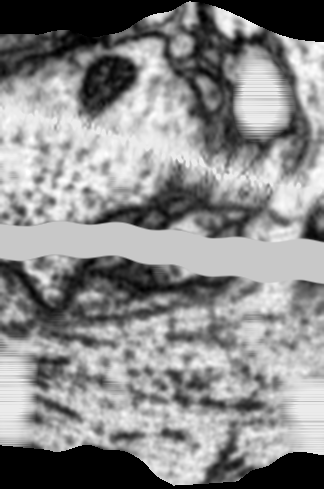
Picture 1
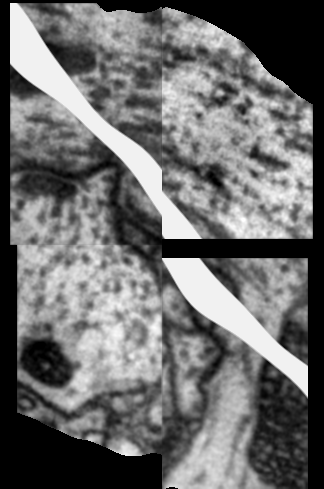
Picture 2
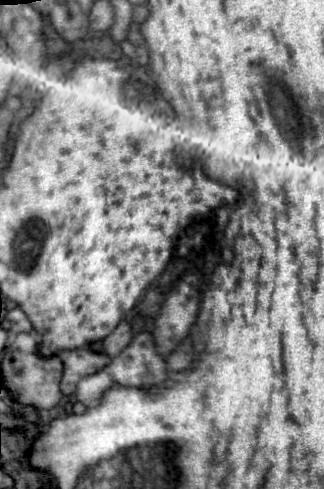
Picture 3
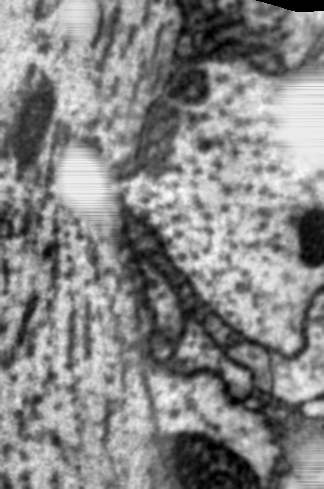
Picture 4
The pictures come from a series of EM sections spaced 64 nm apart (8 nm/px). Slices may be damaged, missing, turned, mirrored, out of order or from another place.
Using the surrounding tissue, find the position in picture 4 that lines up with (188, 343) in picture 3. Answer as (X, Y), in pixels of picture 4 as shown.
(152, 337)

